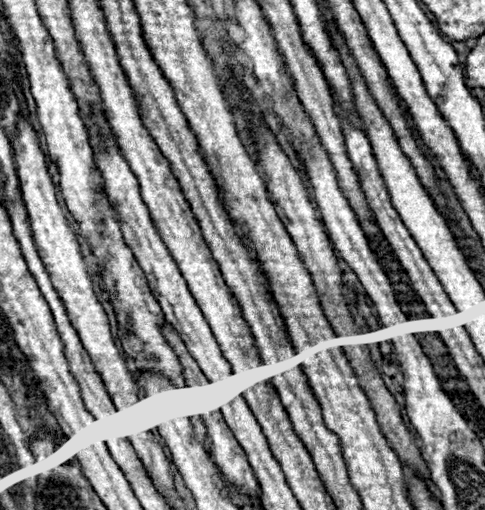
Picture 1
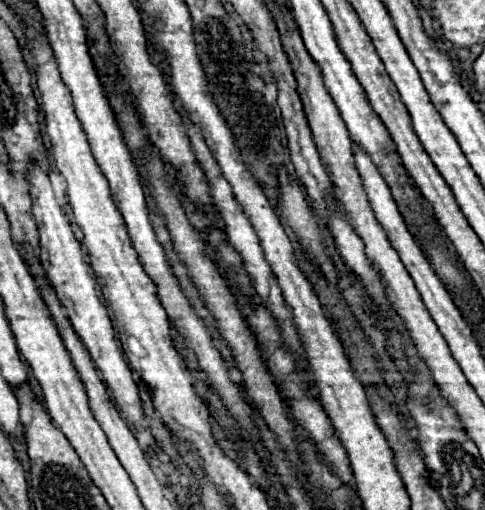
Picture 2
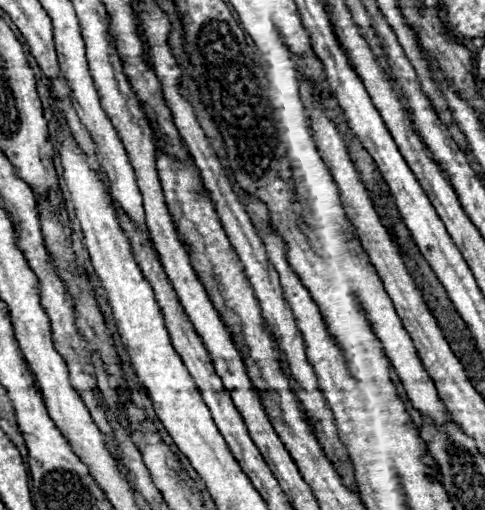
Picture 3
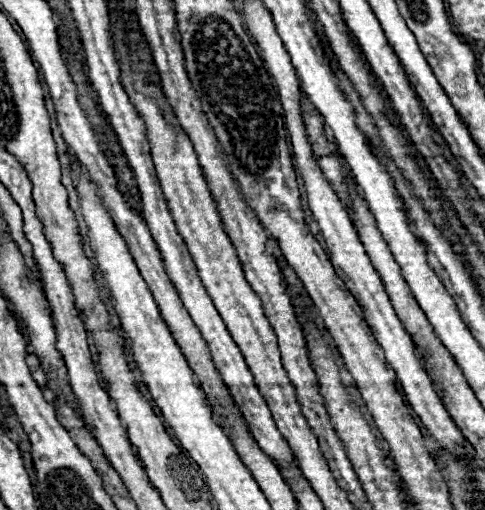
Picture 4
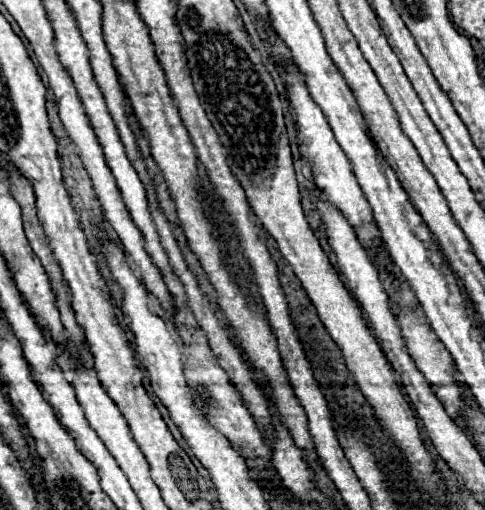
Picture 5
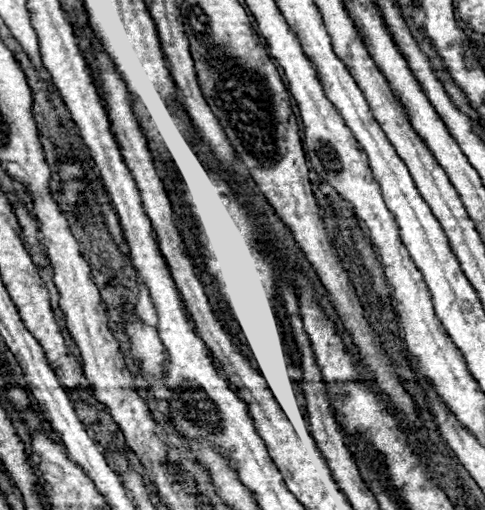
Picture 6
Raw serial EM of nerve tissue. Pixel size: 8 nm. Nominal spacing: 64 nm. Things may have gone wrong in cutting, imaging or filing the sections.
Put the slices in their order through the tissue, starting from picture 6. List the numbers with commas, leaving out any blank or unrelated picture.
6, 5, 4, 3, 2, 1

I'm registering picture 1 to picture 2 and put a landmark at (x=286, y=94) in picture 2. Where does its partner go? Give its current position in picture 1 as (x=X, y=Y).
(x=283, y=86)

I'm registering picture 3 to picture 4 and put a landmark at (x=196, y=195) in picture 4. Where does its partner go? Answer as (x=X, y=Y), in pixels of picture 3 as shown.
(x=197, y=200)

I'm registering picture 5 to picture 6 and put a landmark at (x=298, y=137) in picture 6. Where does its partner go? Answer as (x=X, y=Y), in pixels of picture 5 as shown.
(x=287, y=142)

